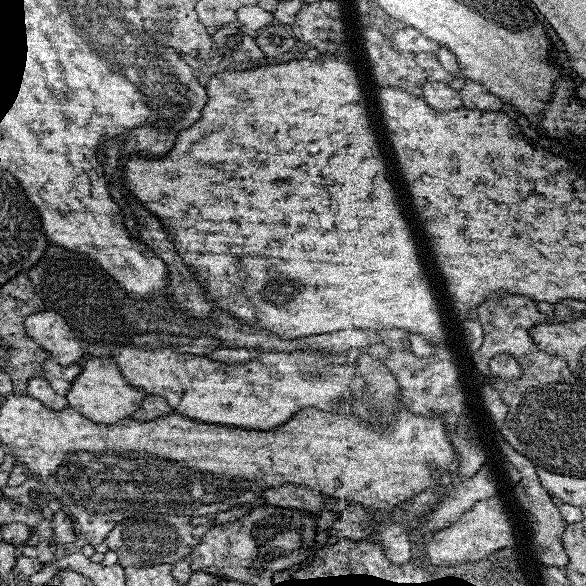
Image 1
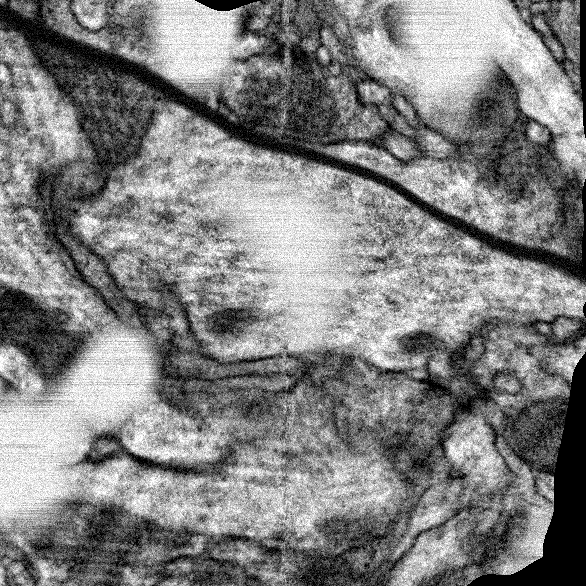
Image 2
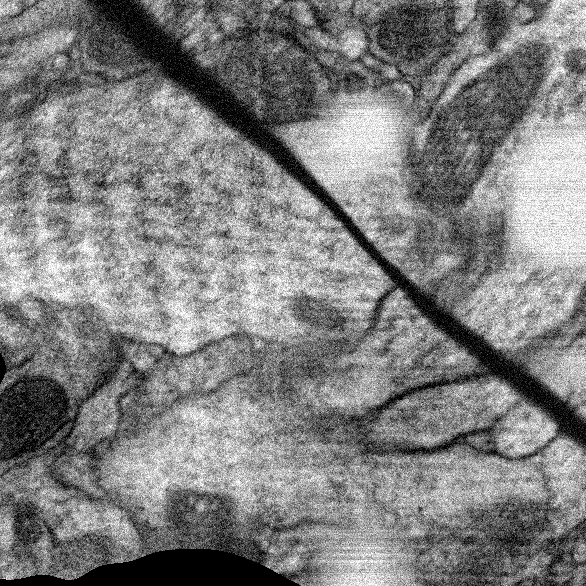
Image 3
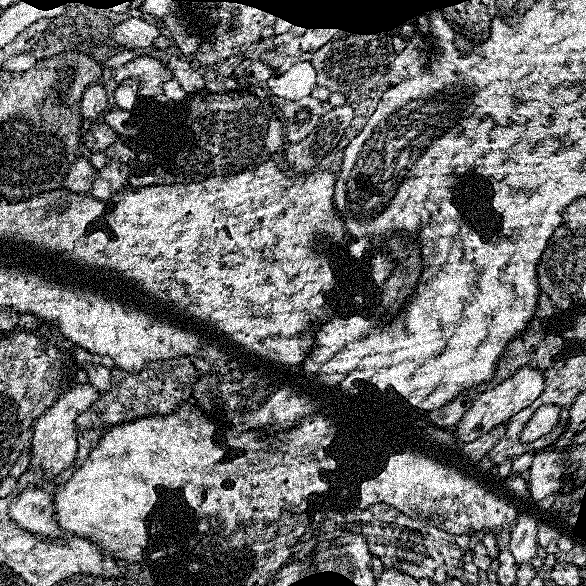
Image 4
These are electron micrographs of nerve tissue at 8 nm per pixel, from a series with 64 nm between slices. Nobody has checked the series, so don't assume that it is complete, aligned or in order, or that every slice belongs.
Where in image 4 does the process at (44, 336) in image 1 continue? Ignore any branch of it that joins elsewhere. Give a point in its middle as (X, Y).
(488, 410)

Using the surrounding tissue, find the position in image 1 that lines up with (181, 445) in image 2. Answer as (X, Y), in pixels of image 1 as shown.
(237, 406)

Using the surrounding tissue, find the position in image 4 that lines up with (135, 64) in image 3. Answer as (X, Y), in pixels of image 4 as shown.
(37, 185)

